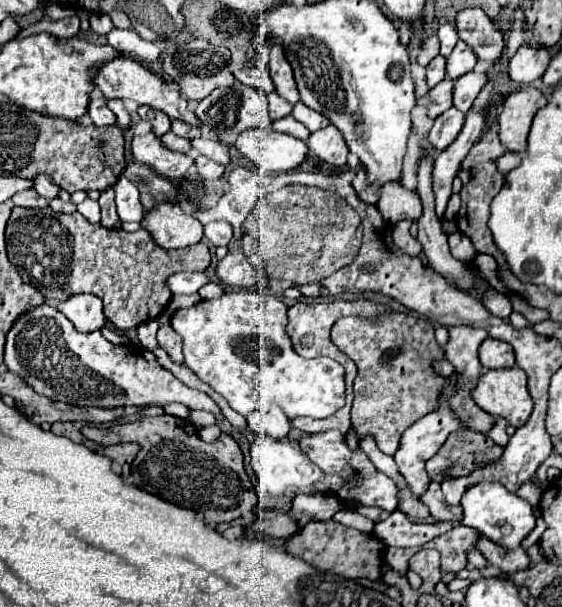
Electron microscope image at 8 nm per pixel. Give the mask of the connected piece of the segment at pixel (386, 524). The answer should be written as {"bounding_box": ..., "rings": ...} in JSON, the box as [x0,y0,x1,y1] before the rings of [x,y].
{"bounding_box":[374,511,456,547],"rings":[[[394,511],[388,519],[374,525],[374,535],[380,535],[380,539],[386,545],[394,547],[412,547],[412,545],[424,545],[434,535],[440,535],[442,531],[454,529],[456,523],[414,523],[410,521],[402,511]]]}

